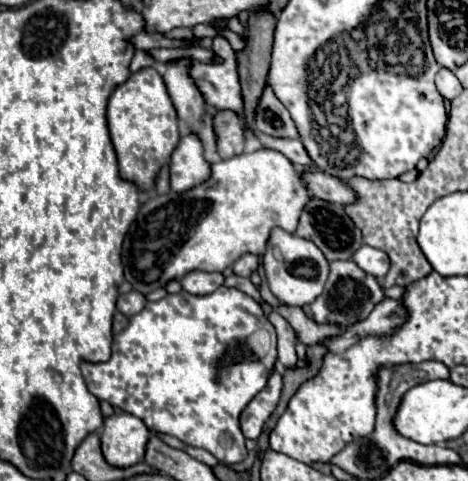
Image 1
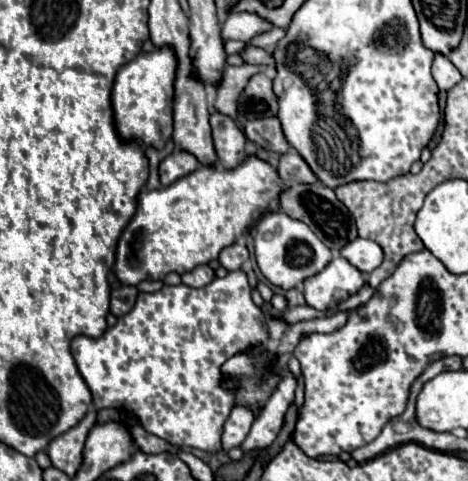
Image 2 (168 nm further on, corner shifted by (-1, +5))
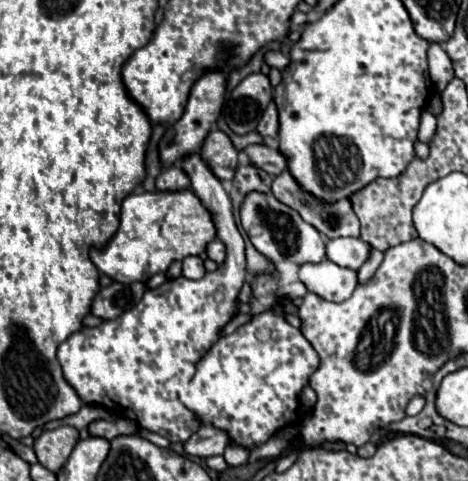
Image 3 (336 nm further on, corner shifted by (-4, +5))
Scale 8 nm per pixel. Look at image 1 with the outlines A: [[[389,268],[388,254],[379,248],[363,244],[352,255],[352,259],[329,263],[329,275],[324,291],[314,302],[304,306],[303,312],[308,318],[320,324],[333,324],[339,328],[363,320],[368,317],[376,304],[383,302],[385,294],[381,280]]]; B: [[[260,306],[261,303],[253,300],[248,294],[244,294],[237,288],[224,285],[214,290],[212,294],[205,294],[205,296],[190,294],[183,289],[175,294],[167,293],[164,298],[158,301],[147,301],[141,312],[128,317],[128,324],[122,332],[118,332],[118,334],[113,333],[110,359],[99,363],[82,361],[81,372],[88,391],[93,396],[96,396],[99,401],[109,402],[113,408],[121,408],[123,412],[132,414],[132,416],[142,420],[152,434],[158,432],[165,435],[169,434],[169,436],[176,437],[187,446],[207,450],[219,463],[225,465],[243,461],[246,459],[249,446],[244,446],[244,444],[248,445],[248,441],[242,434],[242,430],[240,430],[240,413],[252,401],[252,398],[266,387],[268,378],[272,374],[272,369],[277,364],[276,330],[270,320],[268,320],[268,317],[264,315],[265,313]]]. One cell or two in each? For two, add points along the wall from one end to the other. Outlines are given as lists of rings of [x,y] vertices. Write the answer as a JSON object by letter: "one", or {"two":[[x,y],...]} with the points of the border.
{"A":{"two":[[350,259],[366,273],[373,275],[380,281]]},"B":"one"}

